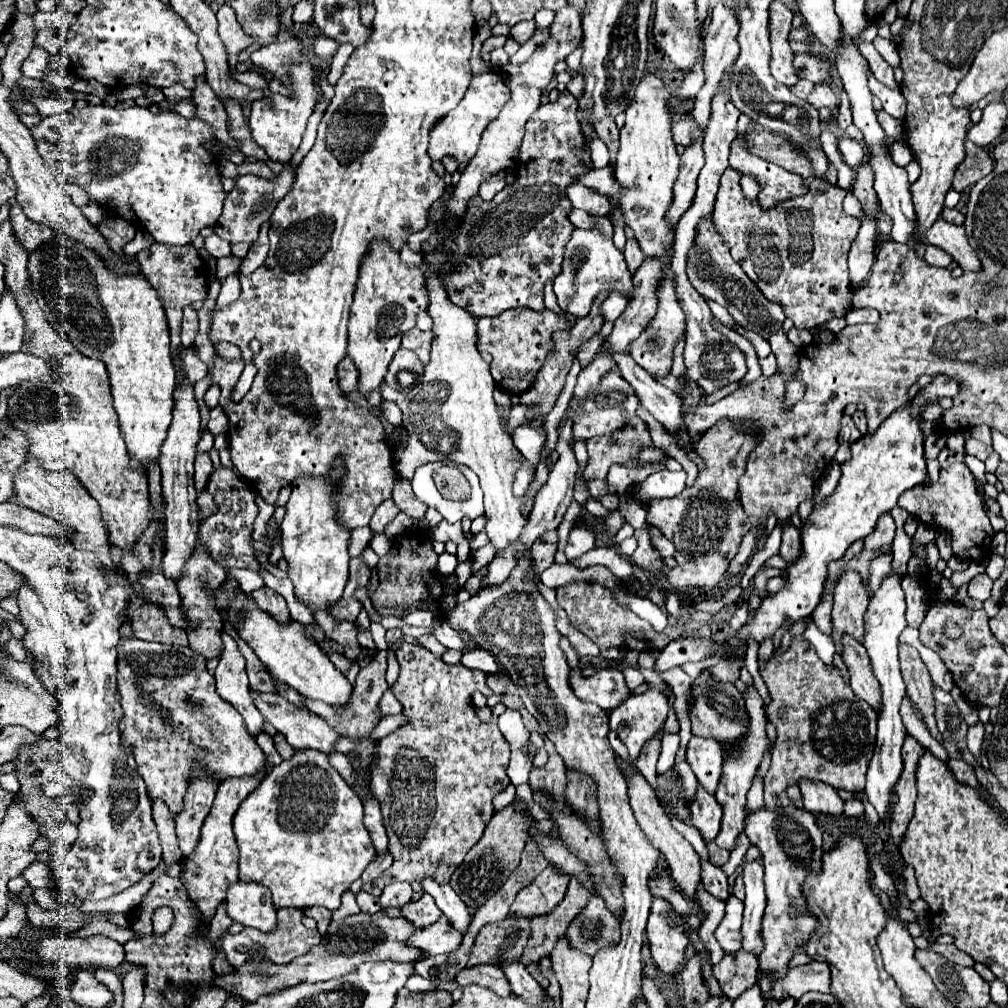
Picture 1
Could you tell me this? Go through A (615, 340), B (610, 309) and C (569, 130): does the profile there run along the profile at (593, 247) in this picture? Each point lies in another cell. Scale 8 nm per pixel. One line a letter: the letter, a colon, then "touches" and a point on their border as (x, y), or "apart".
A: touches (633, 286)
B: touches (622, 291)
C: touches (564, 253)

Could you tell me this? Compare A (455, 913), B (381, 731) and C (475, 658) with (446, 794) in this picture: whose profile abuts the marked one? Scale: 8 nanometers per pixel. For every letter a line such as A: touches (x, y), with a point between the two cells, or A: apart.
A: touches (433, 879)
B: touches (397, 728)
C: touches (473, 668)

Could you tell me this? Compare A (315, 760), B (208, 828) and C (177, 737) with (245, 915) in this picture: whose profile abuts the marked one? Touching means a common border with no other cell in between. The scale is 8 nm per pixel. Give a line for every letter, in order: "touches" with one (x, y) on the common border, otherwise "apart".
A: touches (263, 886)
B: touches (227, 889)
C: apart

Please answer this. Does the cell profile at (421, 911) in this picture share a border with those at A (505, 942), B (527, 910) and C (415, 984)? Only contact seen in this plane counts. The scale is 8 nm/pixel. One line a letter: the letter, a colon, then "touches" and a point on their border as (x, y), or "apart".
A: apart
B: apart
C: apart

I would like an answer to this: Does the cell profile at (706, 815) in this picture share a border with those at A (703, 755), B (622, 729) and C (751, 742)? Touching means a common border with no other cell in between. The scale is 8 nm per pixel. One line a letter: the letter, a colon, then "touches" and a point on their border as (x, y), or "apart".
A: touches (706, 790)
B: apart
C: touches (721, 815)

